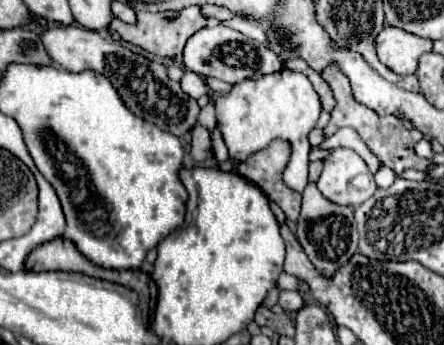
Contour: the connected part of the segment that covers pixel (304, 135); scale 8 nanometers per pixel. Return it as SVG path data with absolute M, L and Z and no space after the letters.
M282 69L278 73L264 75L256 81L242 81L232 87L230 93L212 95L216 109L216 125L228 147L228 155L234 161L246 161L252 153L266 149L274 139L284 139L290 143L290 159L282 173L284 183L302 193L308 183L308 133L316 127L318 115L322 111L320 99L312 89L312 83L302 73Z

